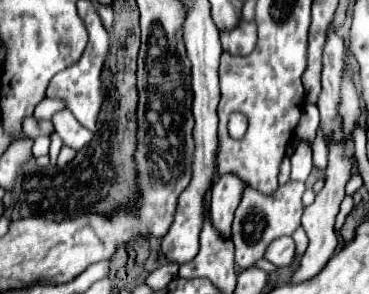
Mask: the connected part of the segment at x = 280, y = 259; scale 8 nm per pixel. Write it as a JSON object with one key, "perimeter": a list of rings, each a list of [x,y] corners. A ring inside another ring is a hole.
{"perimeter":[[[281,237],[275,239],[275,243],[269,245],[269,251],[265,259],[269,259],[277,267],[289,267],[295,261],[295,243],[291,237]]]}

